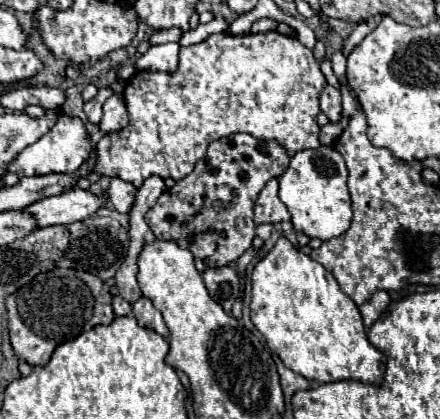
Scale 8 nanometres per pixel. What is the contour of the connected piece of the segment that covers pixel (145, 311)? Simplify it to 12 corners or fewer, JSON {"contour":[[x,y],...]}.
{"contour":[[140,297],[132,313],[140,327],[168,339],[166,323],[152,301]]}

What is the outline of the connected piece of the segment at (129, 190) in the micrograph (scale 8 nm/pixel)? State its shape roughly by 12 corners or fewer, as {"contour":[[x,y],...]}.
{"contour":[[114,177],[106,191],[116,211],[128,213],[134,205],[134,185]]}

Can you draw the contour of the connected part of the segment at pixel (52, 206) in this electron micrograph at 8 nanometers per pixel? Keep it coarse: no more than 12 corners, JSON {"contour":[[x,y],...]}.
{"contour":[[70,189],[28,211],[40,227],[70,225],[104,207],[104,193]]}

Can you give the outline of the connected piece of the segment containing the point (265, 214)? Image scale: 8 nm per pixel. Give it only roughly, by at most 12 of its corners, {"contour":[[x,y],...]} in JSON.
{"contour":[[278,179],[258,195],[254,223],[290,221],[278,197]]}

